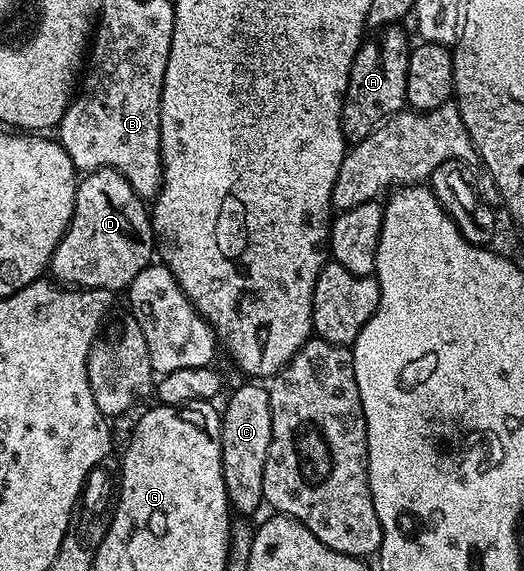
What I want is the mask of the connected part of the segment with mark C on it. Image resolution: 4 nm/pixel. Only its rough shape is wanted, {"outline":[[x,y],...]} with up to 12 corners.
{"outline":[[245,382],[221,418],[230,509],[262,507],[269,389]]}

